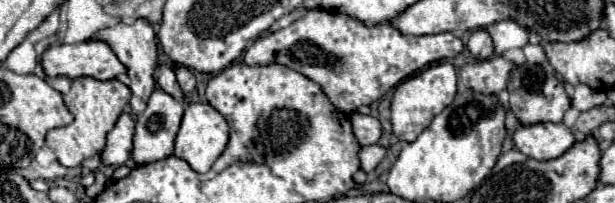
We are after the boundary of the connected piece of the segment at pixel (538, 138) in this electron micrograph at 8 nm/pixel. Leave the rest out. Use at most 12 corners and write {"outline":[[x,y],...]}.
{"outline":[[564,124],[518,126],[514,146],[550,160],[574,144]]}

